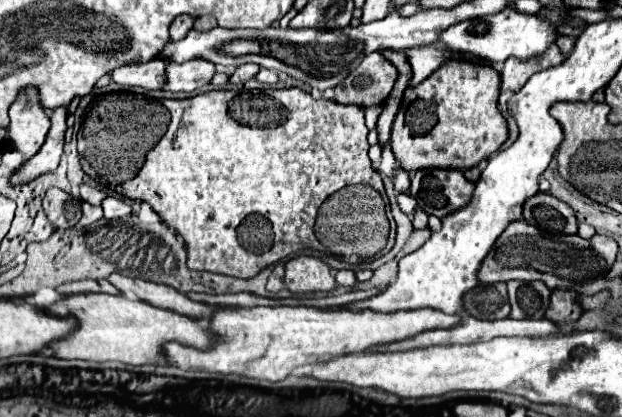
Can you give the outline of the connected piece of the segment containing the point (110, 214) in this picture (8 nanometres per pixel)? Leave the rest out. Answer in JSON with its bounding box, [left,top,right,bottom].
[102,197,130,219]

